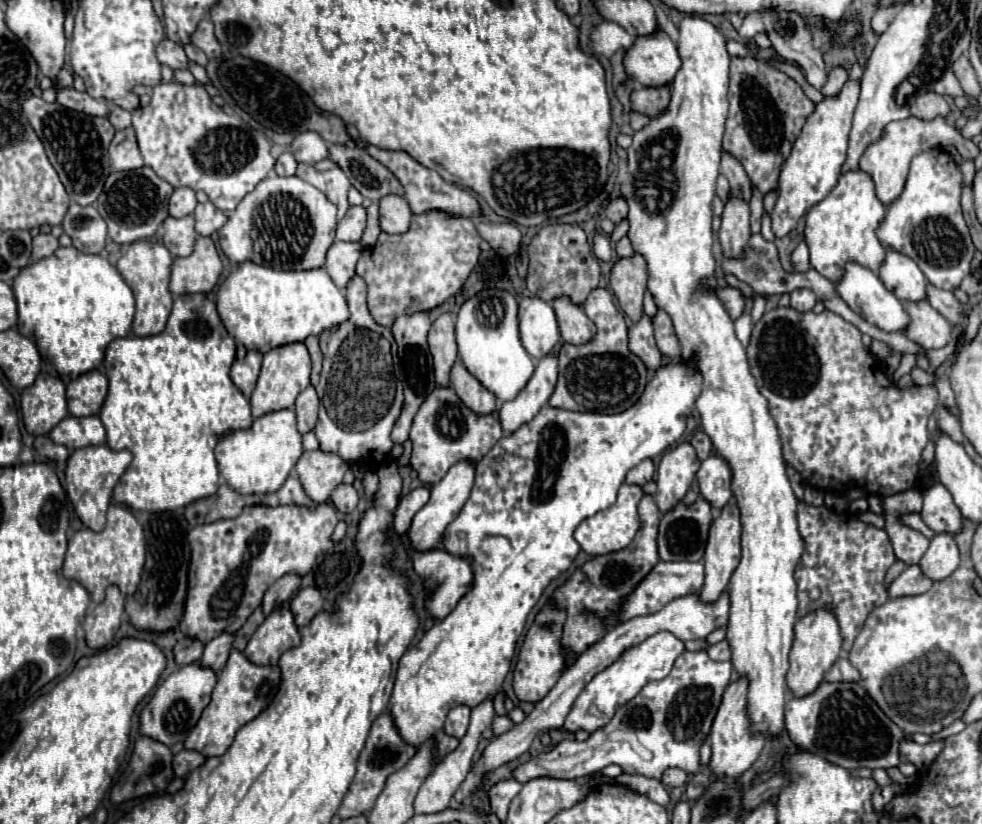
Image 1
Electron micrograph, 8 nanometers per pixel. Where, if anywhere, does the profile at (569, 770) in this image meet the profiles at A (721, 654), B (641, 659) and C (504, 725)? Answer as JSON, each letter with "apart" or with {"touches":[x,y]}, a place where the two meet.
{"A":{"touches":[714,660]},"B":{"touches":[639,692]},"C":"apart"}

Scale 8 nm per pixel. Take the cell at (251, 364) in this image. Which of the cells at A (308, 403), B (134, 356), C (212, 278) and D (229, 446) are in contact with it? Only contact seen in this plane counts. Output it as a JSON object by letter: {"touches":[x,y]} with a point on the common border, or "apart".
{"A":"apart","B":{"touches":[233,381]},"C":"apart","D":"apart"}

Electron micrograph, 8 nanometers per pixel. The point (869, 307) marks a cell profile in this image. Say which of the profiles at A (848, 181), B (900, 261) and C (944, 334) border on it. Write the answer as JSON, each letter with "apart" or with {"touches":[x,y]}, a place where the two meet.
{"A":{"touches":[857,264]},"B":{"touches":[887,288]},"C":{"touches":[909,316]}}

